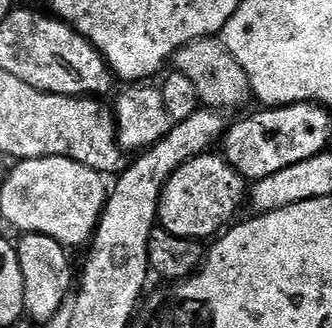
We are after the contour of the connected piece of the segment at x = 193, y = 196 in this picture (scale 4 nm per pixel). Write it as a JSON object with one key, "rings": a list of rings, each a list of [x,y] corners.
{"rings":[[[207,152],[188,160],[170,177],[162,190],[162,202],[158,205],[161,229],[176,237],[207,240],[225,231],[239,217],[238,209],[248,198],[247,179],[243,178],[234,163],[221,153],[214,153]]]}

